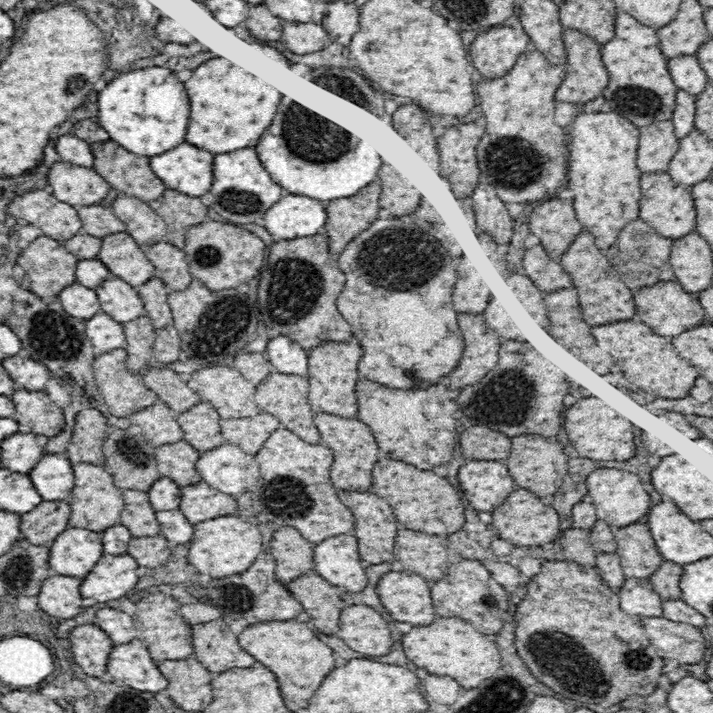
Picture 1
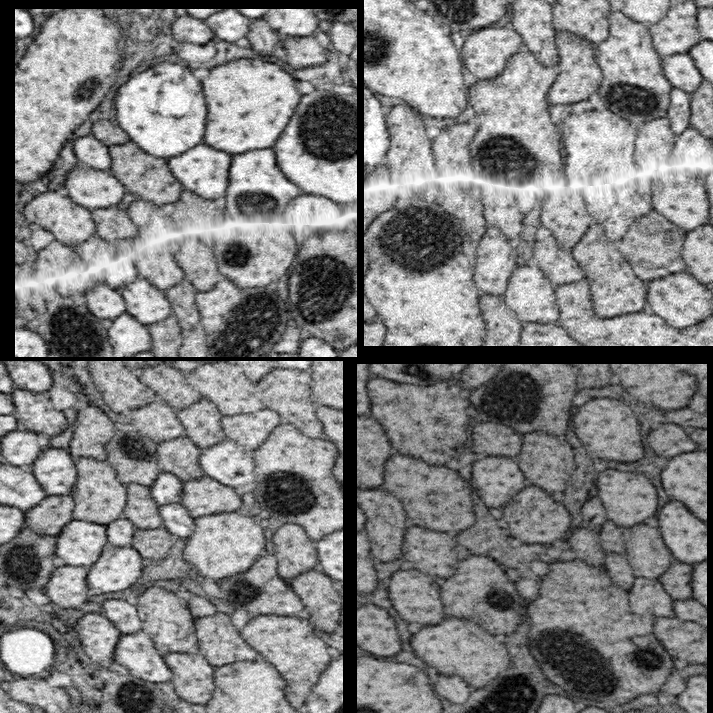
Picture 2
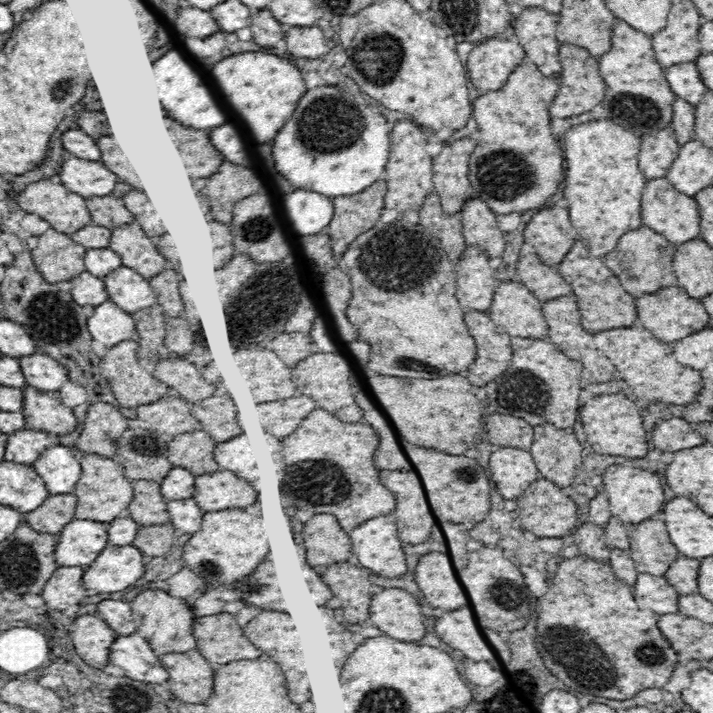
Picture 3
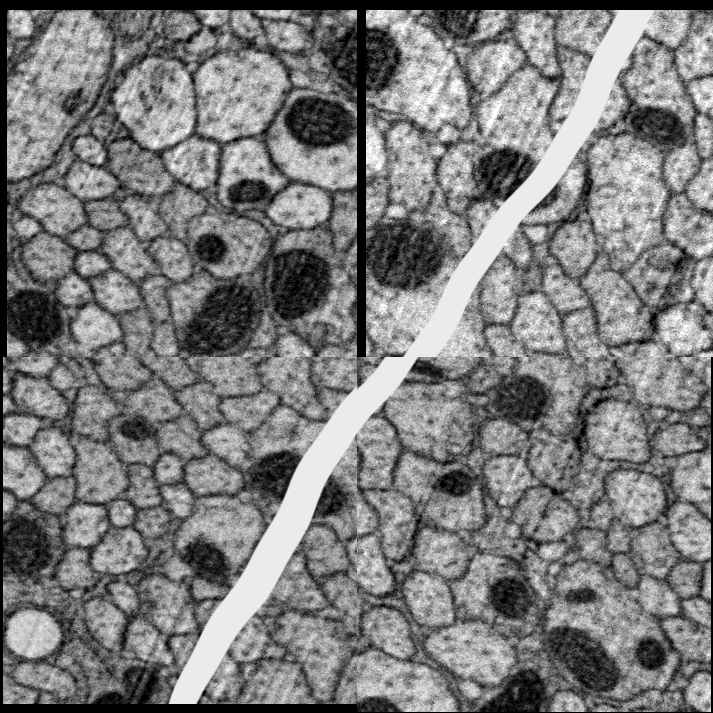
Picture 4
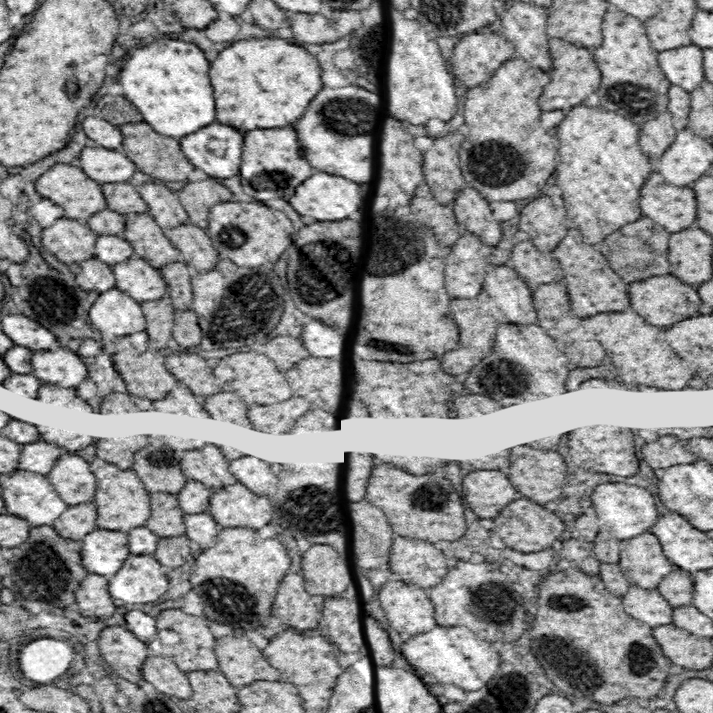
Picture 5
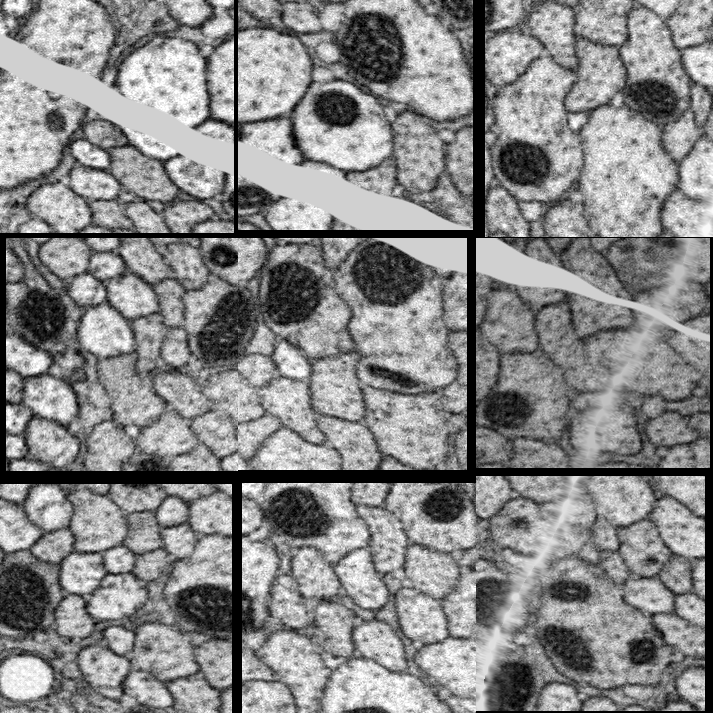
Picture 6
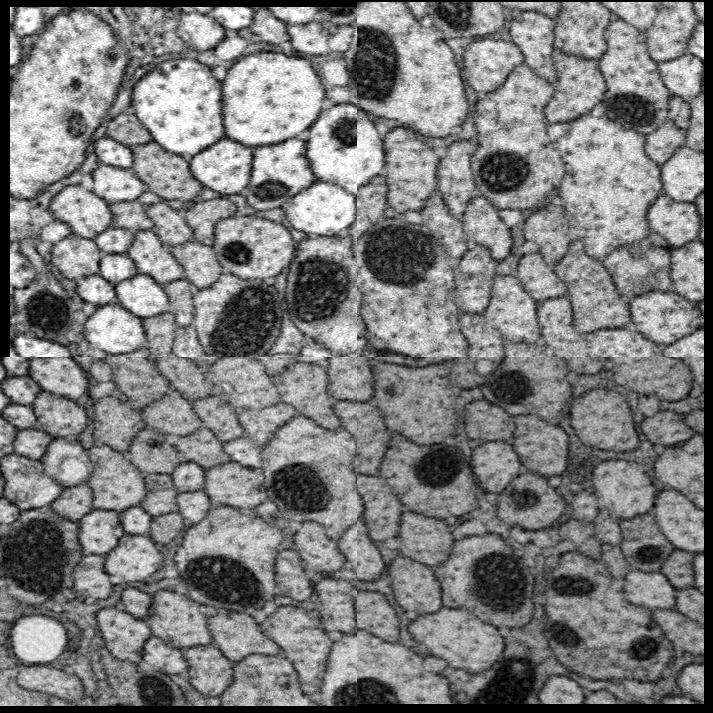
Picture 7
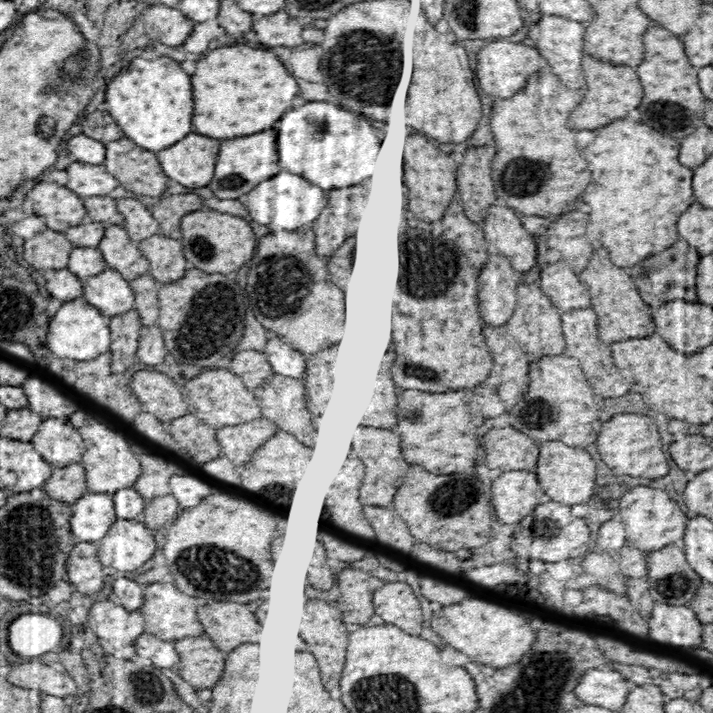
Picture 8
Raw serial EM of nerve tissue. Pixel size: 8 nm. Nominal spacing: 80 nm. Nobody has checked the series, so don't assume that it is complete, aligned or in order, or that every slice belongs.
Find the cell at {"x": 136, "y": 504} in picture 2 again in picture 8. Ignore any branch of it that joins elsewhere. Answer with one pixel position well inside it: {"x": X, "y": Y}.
{"x": 155, "y": 474}

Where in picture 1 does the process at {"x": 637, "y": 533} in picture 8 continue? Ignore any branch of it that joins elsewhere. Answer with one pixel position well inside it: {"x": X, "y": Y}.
{"x": 619, "y": 497}

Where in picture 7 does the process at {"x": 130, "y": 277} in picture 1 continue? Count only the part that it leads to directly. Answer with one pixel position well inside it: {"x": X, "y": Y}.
{"x": 148, "y": 250}

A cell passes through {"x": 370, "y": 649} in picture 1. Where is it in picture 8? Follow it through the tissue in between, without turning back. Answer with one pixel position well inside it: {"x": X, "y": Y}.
{"x": 397, "y": 604}

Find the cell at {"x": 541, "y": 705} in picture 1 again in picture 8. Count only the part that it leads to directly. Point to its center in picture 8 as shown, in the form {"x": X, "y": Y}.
{"x": 611, "y": 690}

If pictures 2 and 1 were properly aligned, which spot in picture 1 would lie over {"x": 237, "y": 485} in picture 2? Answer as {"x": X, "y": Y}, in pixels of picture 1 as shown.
{"x": 238, "y": 490}

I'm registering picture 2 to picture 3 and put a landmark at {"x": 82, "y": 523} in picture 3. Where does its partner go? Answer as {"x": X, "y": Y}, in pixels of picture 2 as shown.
{"x": 83, "y": 523}

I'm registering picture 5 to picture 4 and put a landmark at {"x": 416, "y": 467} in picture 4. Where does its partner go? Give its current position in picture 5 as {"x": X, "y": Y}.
{"x": 388, "y": 479}

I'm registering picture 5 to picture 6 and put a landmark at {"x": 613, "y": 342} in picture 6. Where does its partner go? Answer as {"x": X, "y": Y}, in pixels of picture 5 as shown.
{"x": 611, "y": 324}

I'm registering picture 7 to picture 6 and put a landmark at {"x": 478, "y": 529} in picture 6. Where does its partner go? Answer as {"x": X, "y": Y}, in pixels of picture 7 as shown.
{"x": 485, "y": 505}

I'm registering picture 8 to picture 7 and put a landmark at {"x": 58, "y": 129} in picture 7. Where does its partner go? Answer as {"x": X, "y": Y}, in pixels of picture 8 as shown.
{"x": 28, "y": 126}

